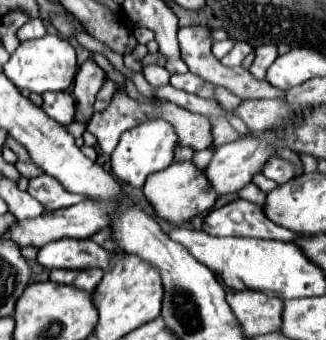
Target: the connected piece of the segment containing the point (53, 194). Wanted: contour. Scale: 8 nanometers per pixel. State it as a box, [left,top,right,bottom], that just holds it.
[27,174,85,210]

